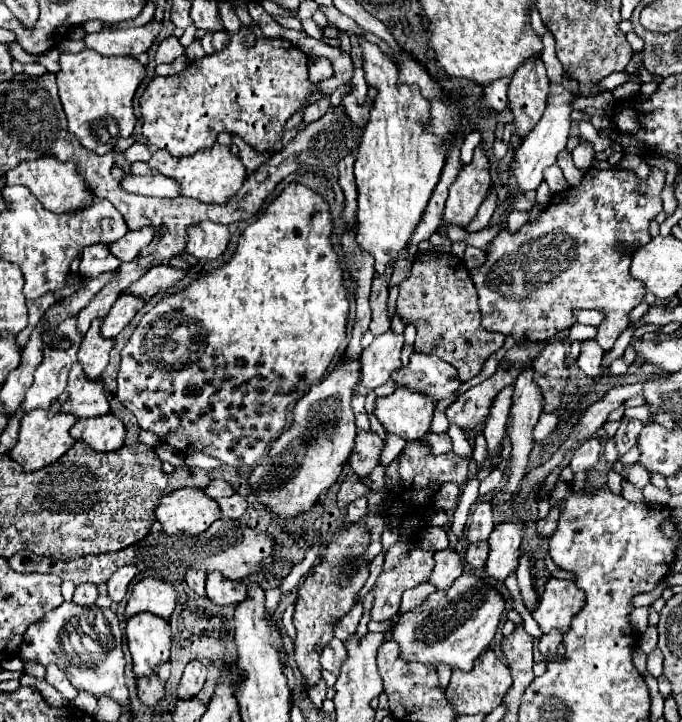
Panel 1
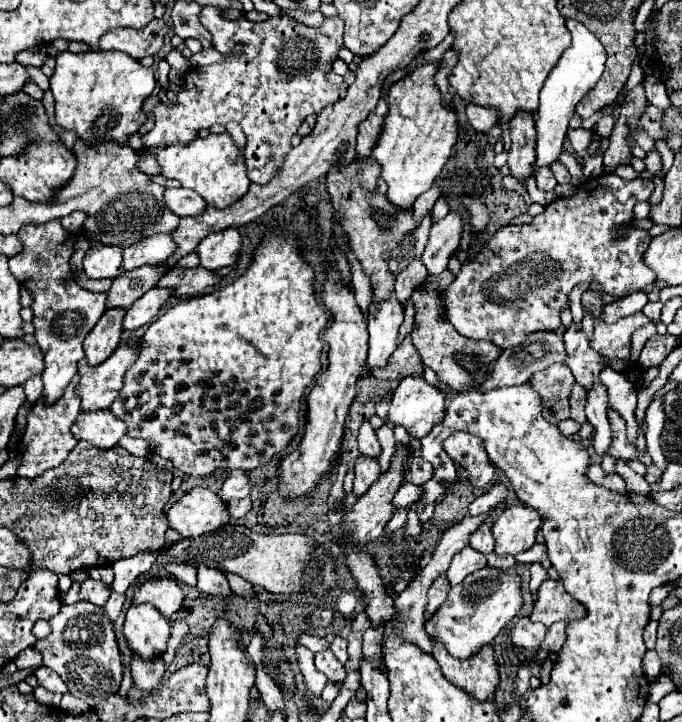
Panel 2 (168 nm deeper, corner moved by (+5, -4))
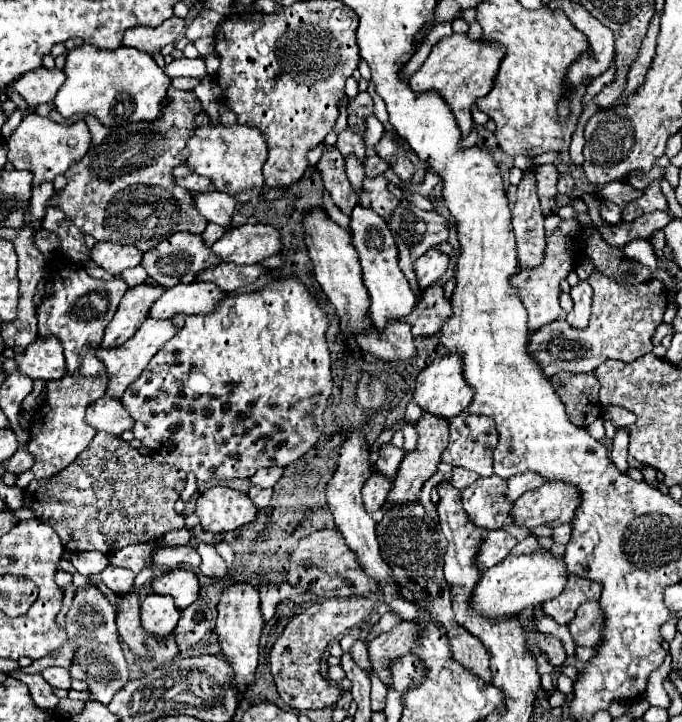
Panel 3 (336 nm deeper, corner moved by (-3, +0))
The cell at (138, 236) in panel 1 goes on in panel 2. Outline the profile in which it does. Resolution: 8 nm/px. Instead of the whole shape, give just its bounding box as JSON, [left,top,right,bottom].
[124,235,178,271]

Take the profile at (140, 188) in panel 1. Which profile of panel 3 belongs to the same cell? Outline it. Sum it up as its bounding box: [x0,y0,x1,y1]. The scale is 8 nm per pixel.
[194,191,240,227]

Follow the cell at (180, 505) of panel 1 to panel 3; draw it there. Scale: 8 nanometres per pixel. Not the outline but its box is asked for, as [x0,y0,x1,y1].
[194,487,258,535]

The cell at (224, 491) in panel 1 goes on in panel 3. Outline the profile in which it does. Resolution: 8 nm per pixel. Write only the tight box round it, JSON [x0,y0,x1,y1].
[250,467,284,487]

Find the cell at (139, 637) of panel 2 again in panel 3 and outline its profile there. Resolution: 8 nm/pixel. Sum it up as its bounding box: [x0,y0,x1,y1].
[140,593,180,637]

